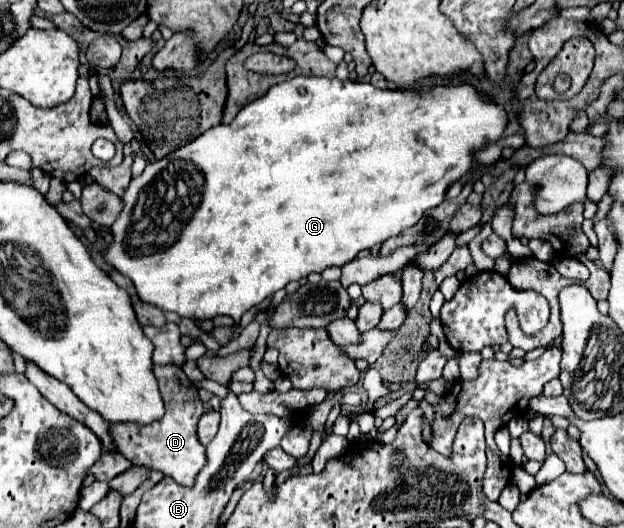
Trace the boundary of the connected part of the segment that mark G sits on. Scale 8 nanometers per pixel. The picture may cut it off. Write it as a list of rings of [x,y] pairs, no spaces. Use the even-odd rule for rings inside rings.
[[[293,77],[289,81],[273,85],[263,97],[243,107],[229,125],[215,125],[195,141],[179,147],[171,155],[149,163],[141,177],[133,179],[129,191],[123,195],[123,211],[113,223],[113,243],[105,253],[105,259],[119,273],[129,277],[145,303],[161,307],[161,311],[175,311],[189,319],[213,319],[215,315],[229,315],[235,321],[245,311],[259,305],[265,297],[283,289],[289,281],[299,281],[309,273],[321,273],[323,269],[337,265],[343,267],[359,251],[371,249],[397,237],[403,229],[413,227],[427,209],[433,209],[445,201],[447,189],[459,181],[473,165],[475,153],[503,137],[509,125],[509,115],[503,105],[487,99],[485,93],[471,83],[461,81],[457,85],[433,85],[431,89],[377,89],[367,81],[339,81],[327,77]]]

